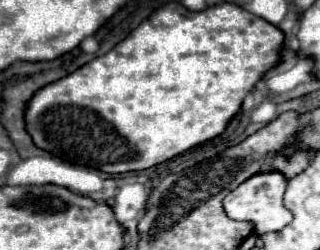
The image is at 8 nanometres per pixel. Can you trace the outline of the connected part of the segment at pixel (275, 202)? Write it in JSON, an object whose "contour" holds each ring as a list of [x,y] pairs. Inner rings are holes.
{"contour":[[[255,175],[247,179],[247,183],[241,183],[235,191],[227,195],[223,201],[223,207],[231,219],[239,221],[253,221],[255,223],[255,233],[269,233],[269,231],[279,231],[291,221],[291,213],[283,207],[283,191],[287,187],[287,181],[283,175]]]}

